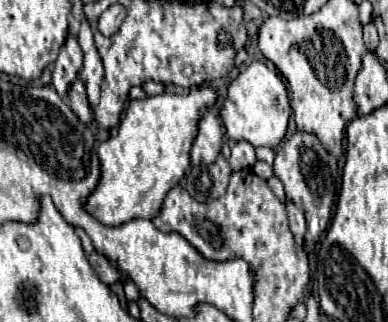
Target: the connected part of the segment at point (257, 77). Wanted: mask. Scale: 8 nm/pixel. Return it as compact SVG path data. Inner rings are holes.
M251 62L237 76L237 80L231 82L227 98L223 100L223 106L221 106L221 116L223 116L225 132L229 138L233 138L237 142L247 140L255 148L257 146L277 148L279 142L285 138L287 122L291 116L287 88L285 88L281 76L271 72L263 62Z

